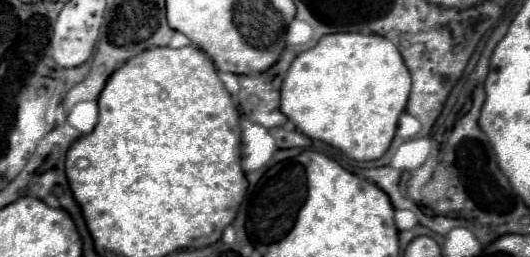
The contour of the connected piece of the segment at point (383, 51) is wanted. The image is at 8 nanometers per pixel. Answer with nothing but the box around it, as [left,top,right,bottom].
[281,32,411,162]

